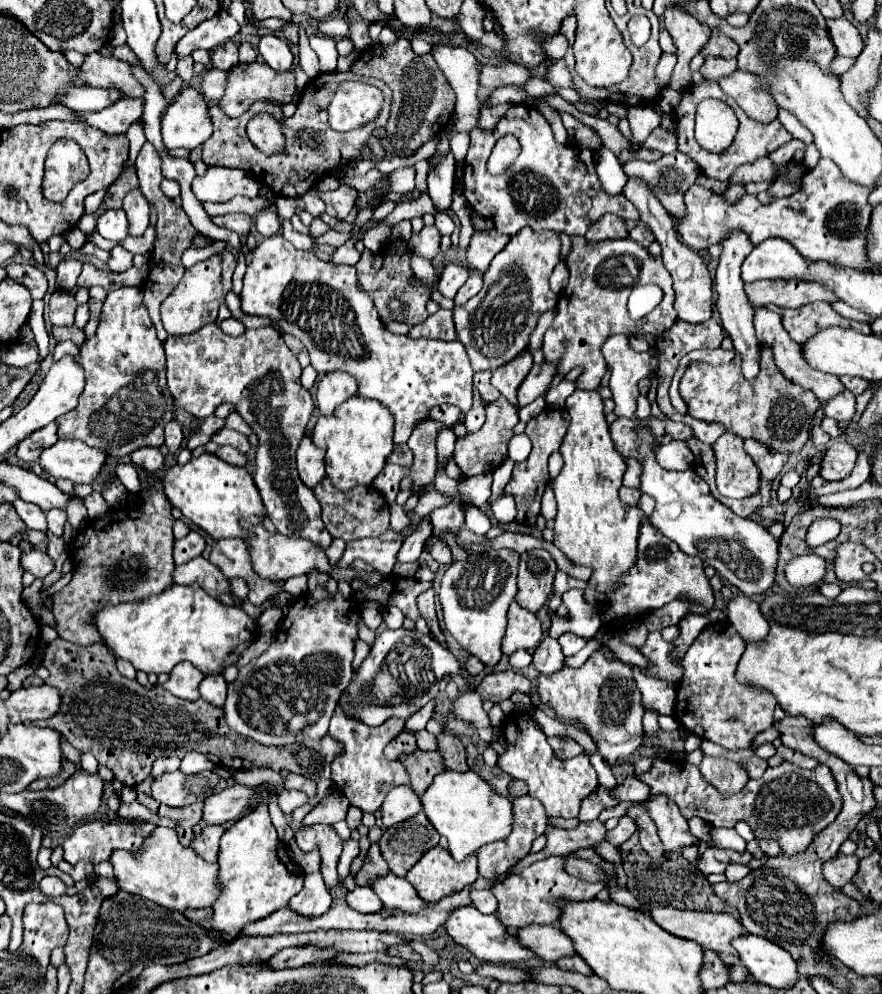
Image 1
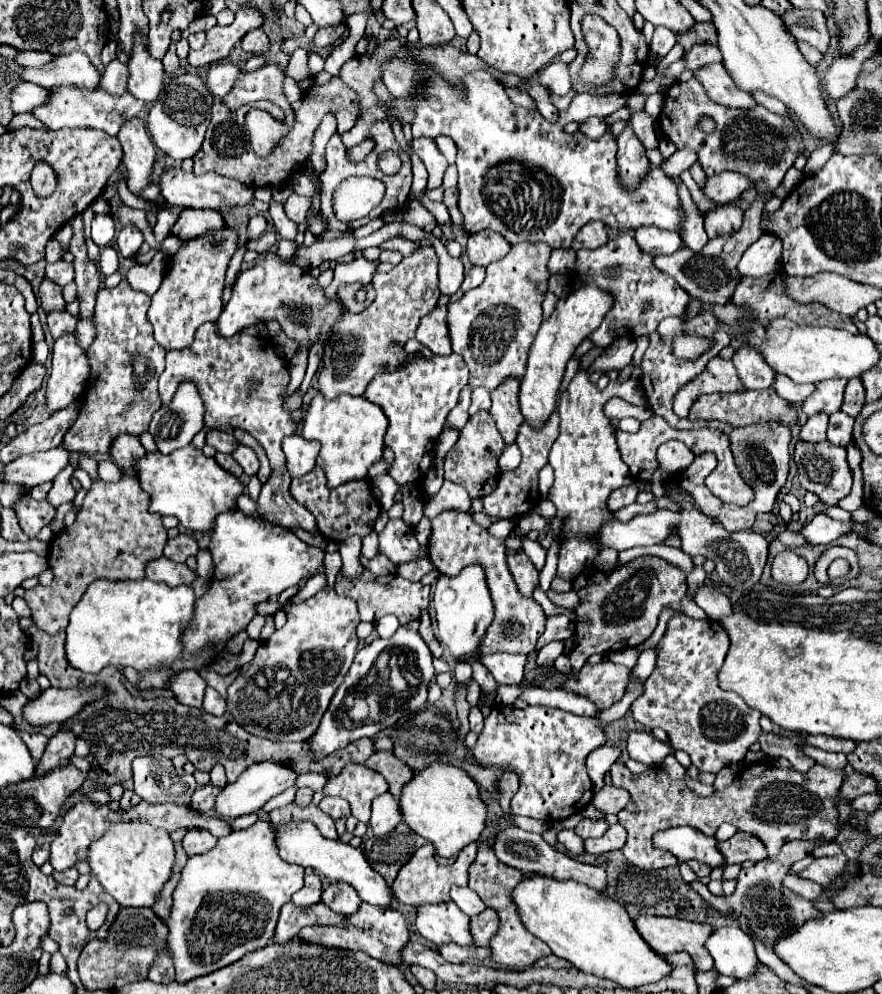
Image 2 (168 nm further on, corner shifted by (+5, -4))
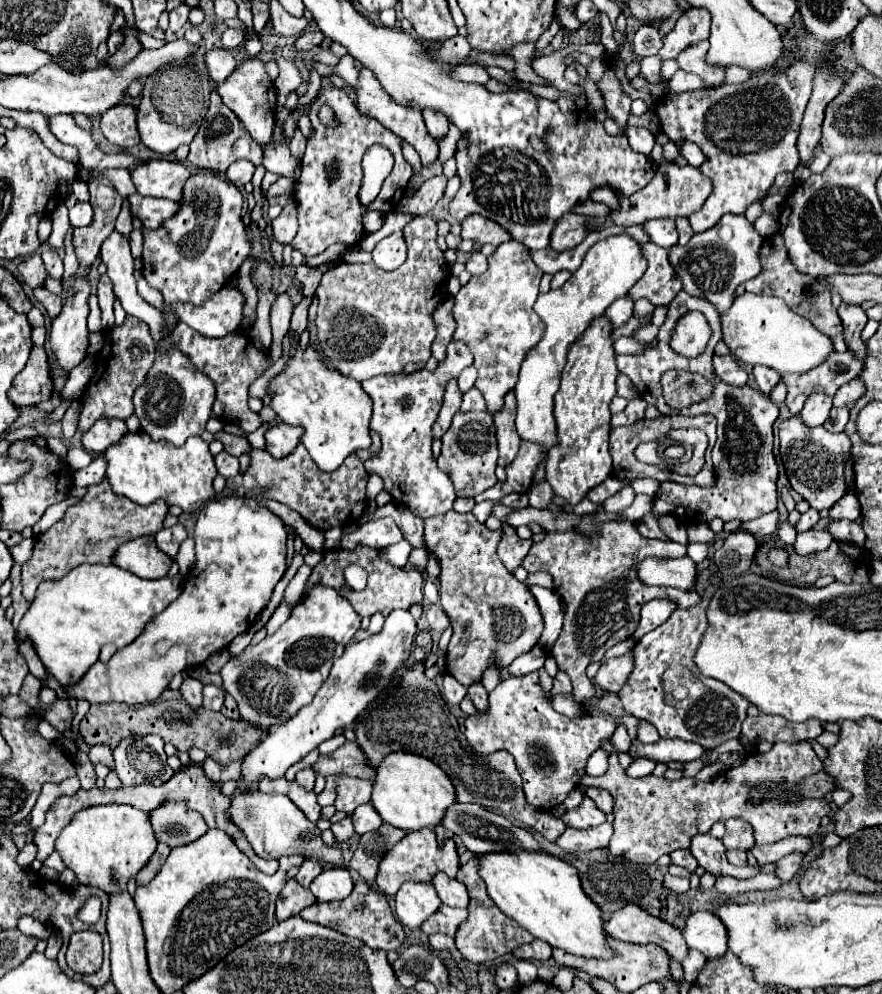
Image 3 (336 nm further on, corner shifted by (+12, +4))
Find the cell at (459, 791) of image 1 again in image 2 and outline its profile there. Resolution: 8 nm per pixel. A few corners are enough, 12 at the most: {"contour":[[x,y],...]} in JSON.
{"contour":[[465,770],[415,772],[403,822],[443,858],[485,830],[487,804]]}

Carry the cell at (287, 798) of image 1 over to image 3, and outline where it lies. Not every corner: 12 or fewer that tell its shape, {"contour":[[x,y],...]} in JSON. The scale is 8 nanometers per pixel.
{"contour":[[310,768],[296,774],[296,782],[306,790],[314,788],[314,774]]}

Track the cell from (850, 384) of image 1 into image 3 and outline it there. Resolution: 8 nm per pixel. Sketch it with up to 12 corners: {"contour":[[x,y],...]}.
{"contour":[[862,380],[844,384],[834,396],[834,406],[852,408],[864,396]]}

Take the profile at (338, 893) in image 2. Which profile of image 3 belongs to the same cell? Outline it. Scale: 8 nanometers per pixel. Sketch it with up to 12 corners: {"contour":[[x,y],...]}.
{"contour":[[326,868],[310,884],[318,902],[344,900],[354,882],[346,868]]}

